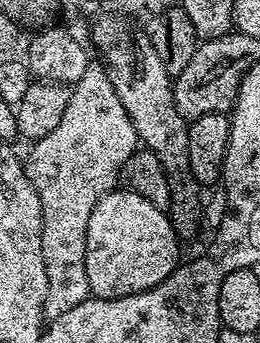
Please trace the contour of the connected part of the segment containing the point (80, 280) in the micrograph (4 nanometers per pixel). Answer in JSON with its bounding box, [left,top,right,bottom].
[24,62,140,320]

